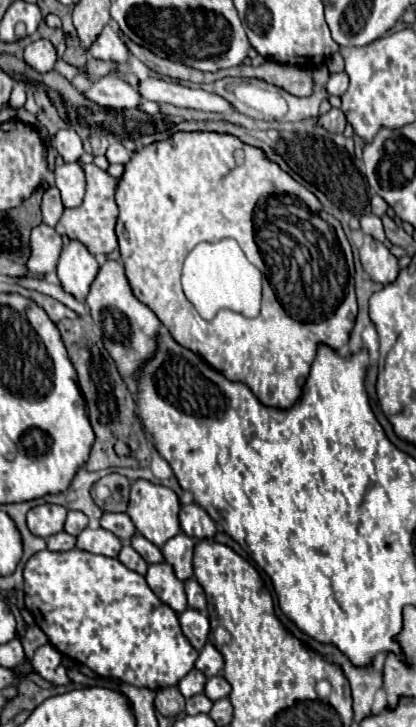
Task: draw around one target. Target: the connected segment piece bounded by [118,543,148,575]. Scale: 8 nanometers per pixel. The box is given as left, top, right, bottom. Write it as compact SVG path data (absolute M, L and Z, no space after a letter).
M126 543L126 545L122 547L118 559L120 559L128 569L132 569L132 571L136 571L136 573L140 573L140 575L146 575L148 563L140 557L140 553L136 553L136 551L130 547L130 543Z

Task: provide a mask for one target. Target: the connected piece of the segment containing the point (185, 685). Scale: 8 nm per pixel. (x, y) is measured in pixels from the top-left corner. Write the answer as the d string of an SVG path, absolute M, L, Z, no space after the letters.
M192 669L180 683L178 683L178 689L184 697L192 697L196 693L202 693L204 691L204 685L206 685L206 677L198 671L198 669Z

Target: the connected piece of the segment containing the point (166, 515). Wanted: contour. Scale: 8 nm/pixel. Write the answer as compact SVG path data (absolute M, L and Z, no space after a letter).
M138 479L130 487L128 515L148 541L162 547L168 539L180 533L178 521L180 501L176 493L164 485L154 485L146 479Z

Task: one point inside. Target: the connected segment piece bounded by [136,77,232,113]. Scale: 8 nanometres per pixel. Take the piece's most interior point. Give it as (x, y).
(152, 89)

